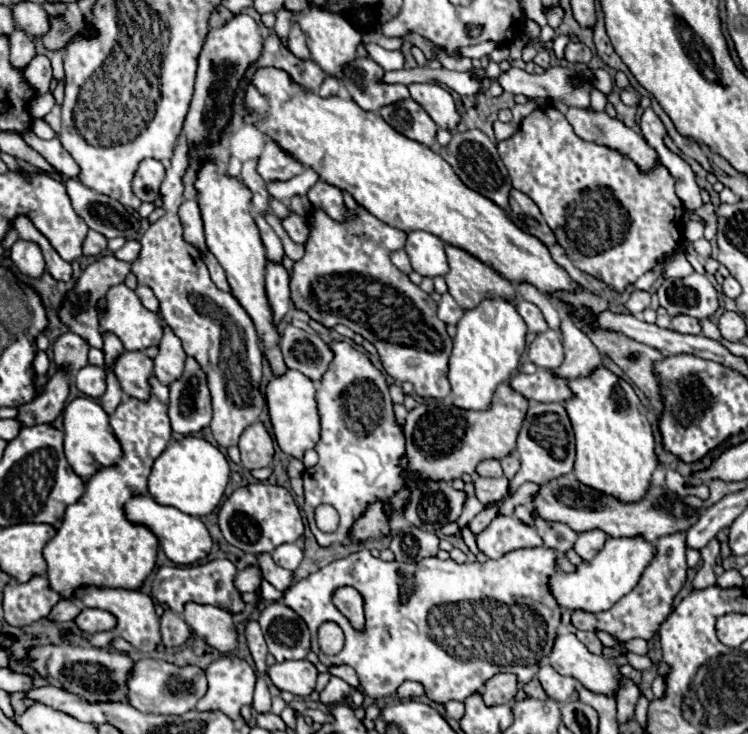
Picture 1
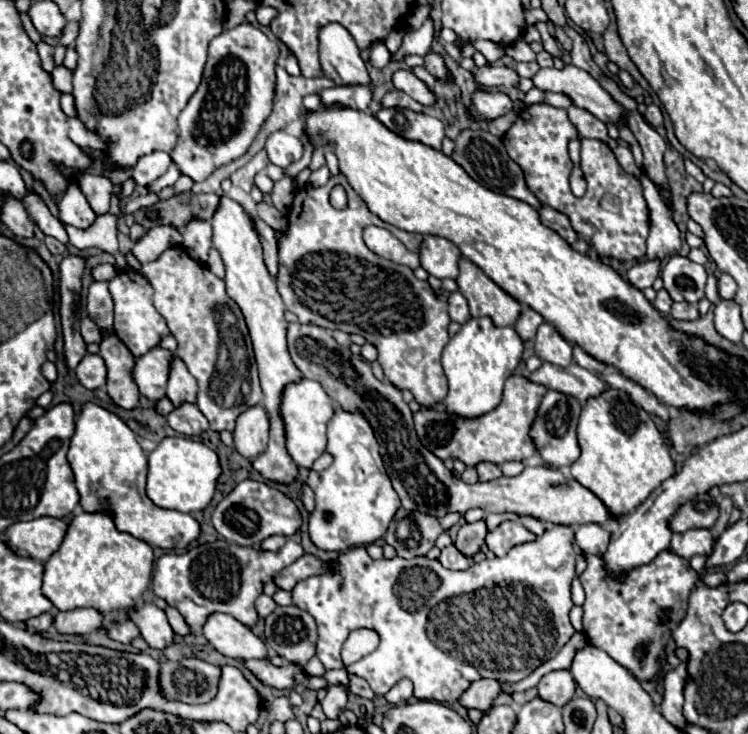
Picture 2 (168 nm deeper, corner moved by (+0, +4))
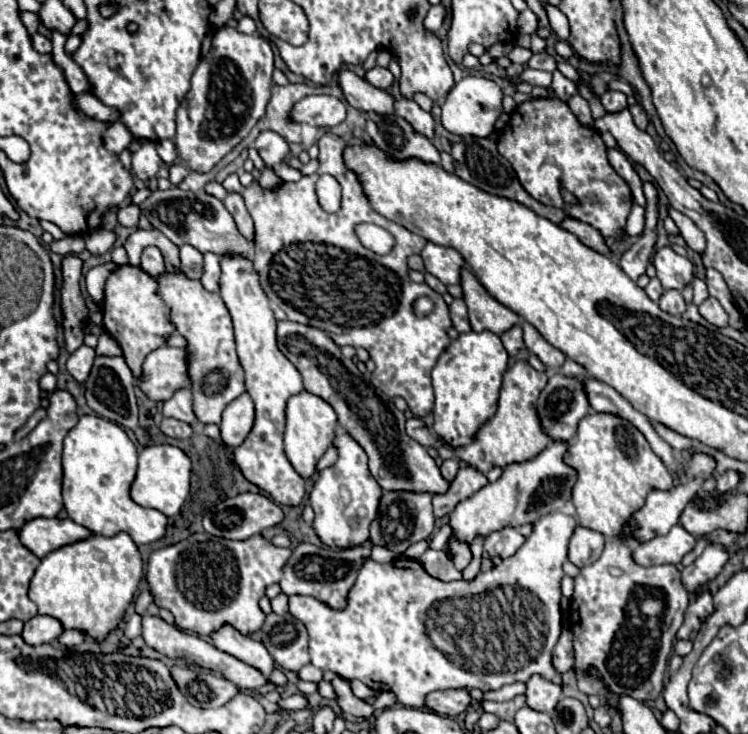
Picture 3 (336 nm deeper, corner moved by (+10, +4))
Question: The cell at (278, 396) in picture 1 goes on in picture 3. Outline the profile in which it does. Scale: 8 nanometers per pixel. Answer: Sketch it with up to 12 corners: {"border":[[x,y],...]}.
{"border":[[304,390],[288,400],[284,450],[302,478],[338,430],[336,412]]}

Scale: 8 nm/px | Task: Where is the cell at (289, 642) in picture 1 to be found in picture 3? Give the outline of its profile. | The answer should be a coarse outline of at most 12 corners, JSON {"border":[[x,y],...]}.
{"border":[[268,614],[262,644],[284,670],[310,662],[308,632],[292,614]]}

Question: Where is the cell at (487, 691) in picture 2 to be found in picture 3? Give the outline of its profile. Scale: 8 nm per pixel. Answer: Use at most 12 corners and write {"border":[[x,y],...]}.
{"border":[[438,690],[426,708],[456,716],[470,706],[468,690]]}

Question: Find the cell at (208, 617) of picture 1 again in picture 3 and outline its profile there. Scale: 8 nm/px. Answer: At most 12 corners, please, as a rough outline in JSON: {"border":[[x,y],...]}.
{"border":[[230,626],[212,634],[212,644],[254,666],[266,678],[276,668],[262,642]]}

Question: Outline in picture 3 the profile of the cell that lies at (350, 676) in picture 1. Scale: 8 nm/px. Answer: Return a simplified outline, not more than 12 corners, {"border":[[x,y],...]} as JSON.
{"border":[[352,680],[352,692],[360,700],[372,700],[374,690],[362,684],[360,680]]}

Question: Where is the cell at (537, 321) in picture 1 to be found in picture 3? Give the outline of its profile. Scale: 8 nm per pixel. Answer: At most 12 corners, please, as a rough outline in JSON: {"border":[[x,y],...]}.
{"border":[[520,326],[506,330],[500,334],[506,352],[516,356],[522,342]]}

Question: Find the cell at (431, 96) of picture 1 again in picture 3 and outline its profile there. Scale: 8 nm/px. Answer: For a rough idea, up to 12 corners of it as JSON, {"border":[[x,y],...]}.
{"border":[[380,66],[366,70],[366,82],[372,86],[390,88],[392,72]]}

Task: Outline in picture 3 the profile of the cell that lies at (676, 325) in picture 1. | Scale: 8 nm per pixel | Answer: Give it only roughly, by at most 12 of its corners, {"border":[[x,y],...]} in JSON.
{"border":[[666,290],[660,308],[672,316],[686,312],[686,302],[678,290]]}

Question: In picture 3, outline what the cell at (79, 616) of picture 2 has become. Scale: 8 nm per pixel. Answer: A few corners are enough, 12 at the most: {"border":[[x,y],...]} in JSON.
{"border":[[34,616],[24,624],[22,640],[30,646],[52,642],[62,624],[52,616]]}

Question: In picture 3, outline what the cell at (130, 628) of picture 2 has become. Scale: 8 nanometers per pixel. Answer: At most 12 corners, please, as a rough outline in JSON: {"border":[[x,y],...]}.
{"border":[[132,614],[124,634],[136,638],[142,632],[142,616]]}

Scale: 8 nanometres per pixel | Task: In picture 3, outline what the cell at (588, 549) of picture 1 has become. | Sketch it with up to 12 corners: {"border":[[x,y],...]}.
{"border":[[576,526],[568,560],[584,568],[600,558],[604,536]]}

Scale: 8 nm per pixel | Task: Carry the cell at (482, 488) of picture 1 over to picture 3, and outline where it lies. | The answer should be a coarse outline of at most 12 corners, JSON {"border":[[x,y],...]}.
{"border":[[458,458],[444,460],[440,472],[446,480],[452,480],[460,470]]}

